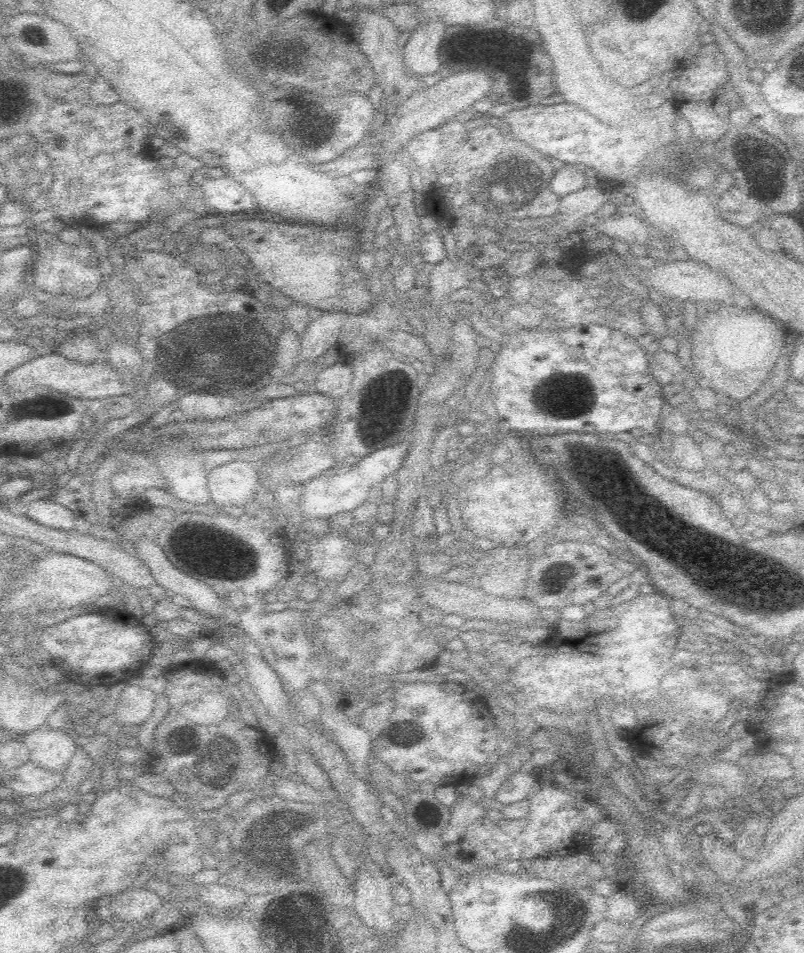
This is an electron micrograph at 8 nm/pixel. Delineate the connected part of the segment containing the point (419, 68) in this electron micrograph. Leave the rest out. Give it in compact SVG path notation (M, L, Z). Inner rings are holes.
M424 20L420 22L420 28L413 30L409 36L402 53L407 72L420 80L438 72L444 24L440 20Z

